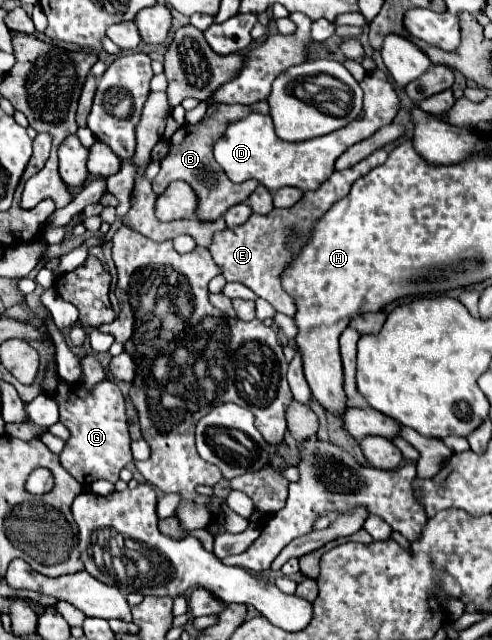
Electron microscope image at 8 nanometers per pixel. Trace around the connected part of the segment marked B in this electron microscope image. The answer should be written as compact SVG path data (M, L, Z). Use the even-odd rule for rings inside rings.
M224 104L224 106L208 106L208 112L206 116L196 124L196 126L182 126L174 132L174 136L170 138L170 150L166 154L166 158L160 160L160 172L158 176L154 178L152 182L152 190L154 192L164 192L166 186L174 180L184 180L188 182L194 192L198 194L200 198L200 218L204 220L212 220L212 218L218 218L222 216L230 206L238 204L238 202L244 202L252 192L254 188L258 186L258 182L242 182L242 184L234 184L226 174L224 170L220 170L218 162L214 160L212 156L212 148L216 144L216 140L220 136L224 136L226 128L232 124L232 122L238 122L240 118L246 118L248 114L252 112L250 106L242 106L242 104Z

